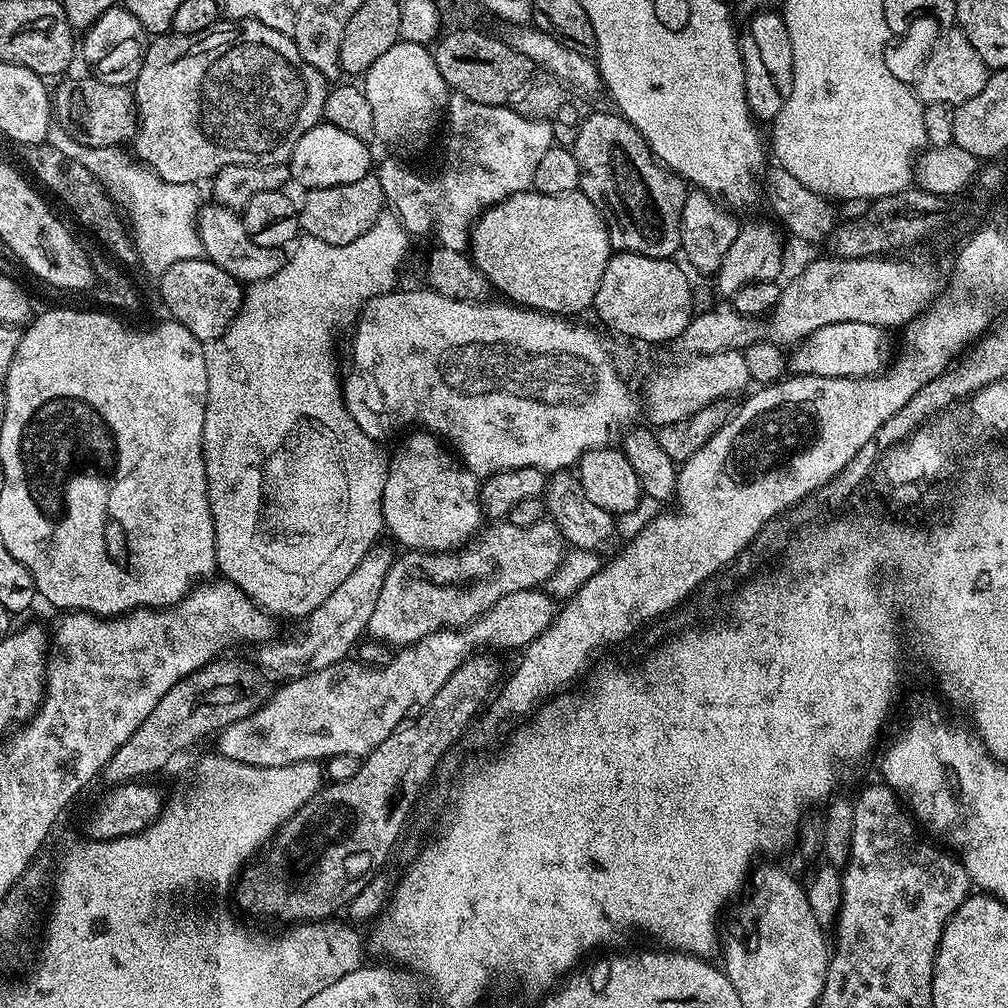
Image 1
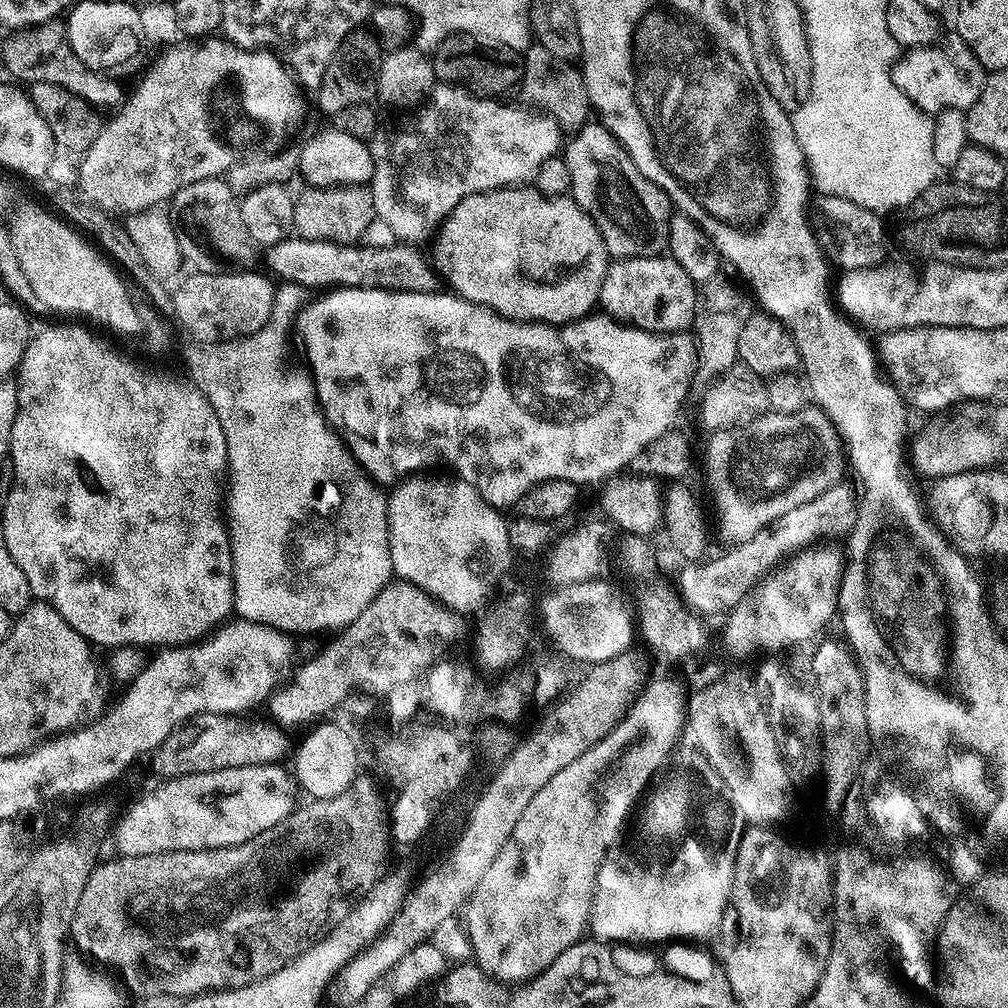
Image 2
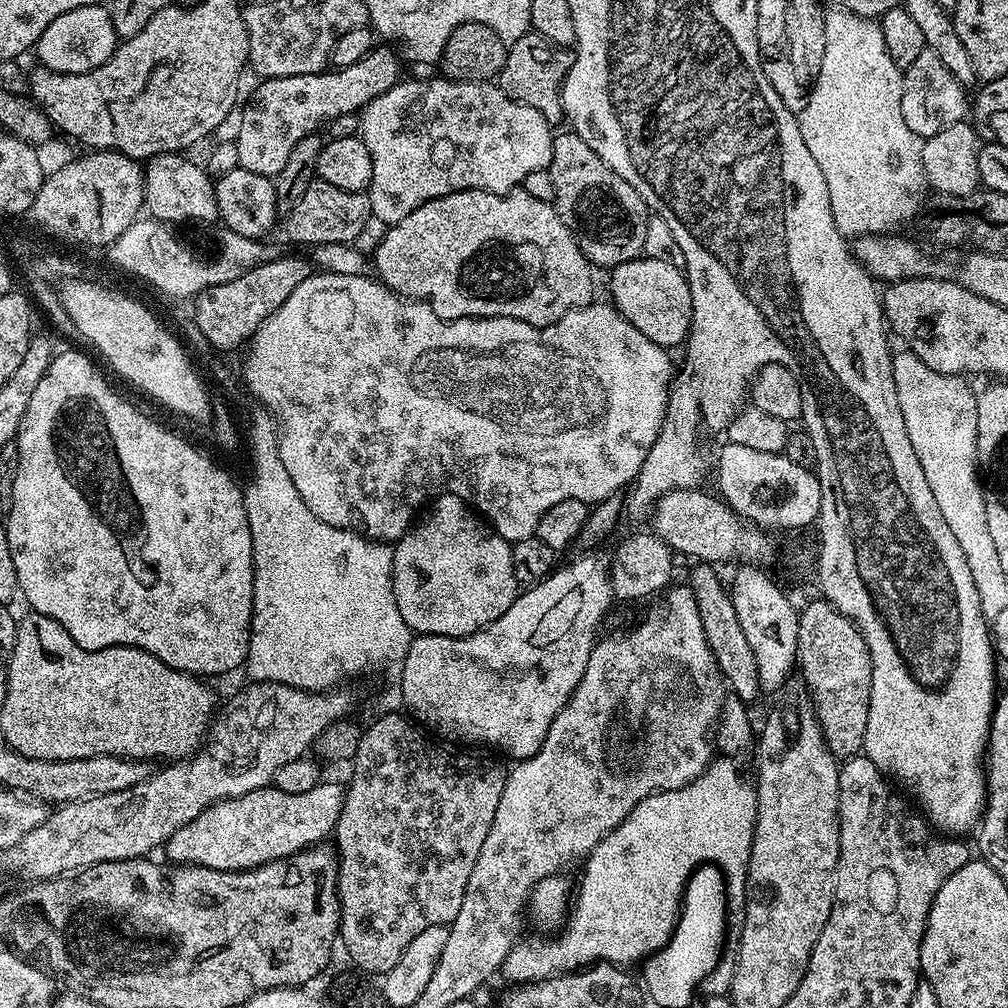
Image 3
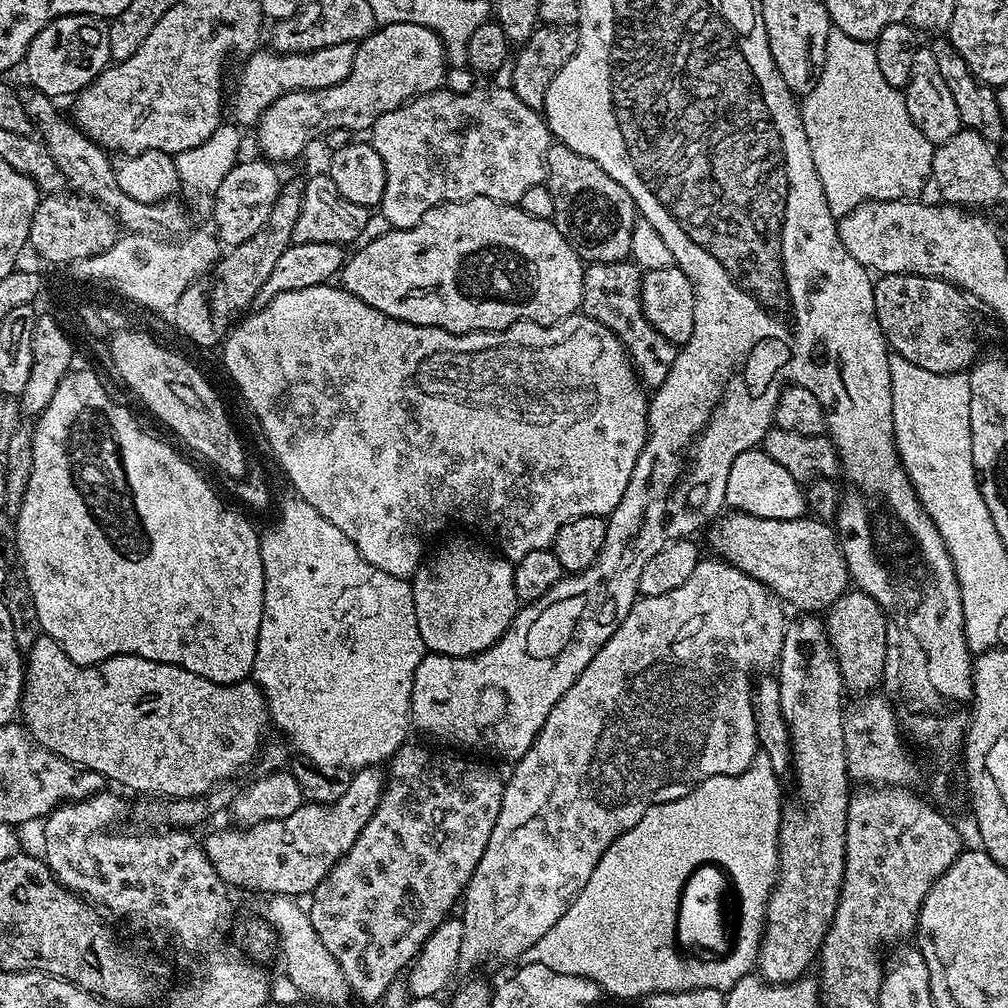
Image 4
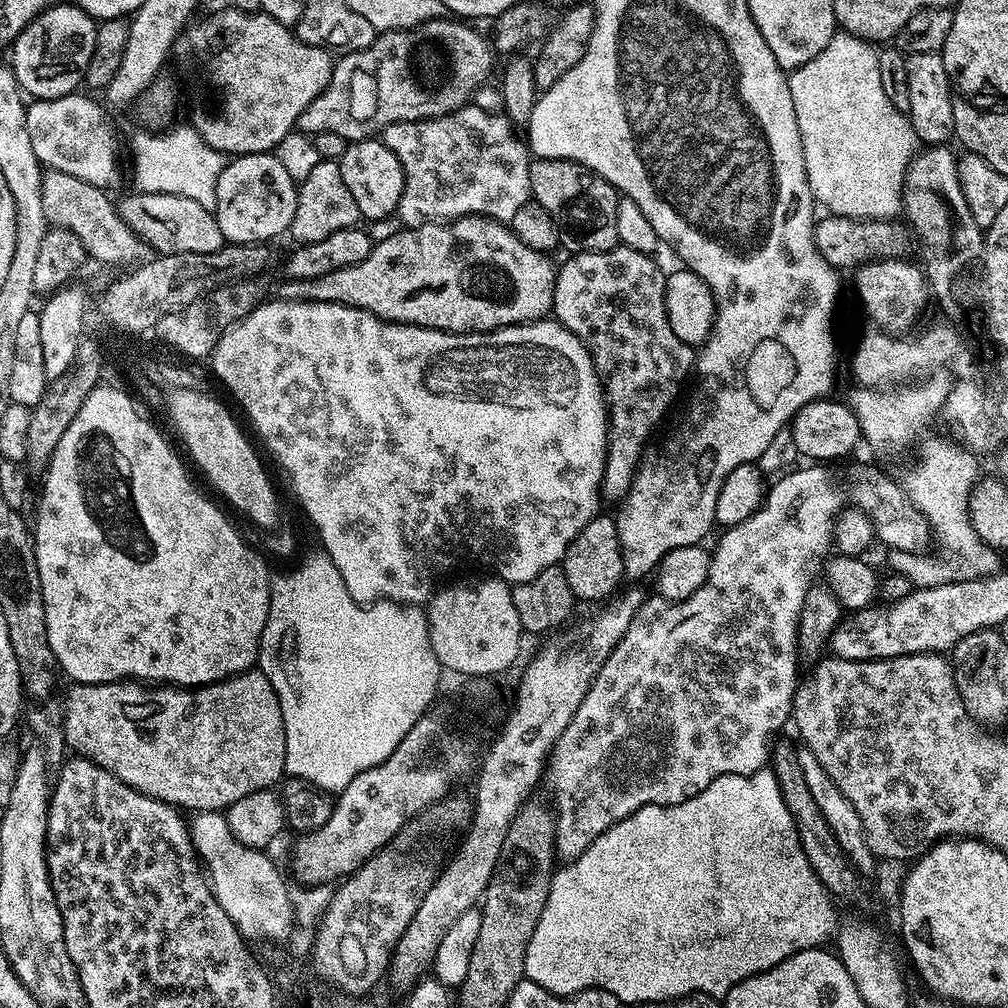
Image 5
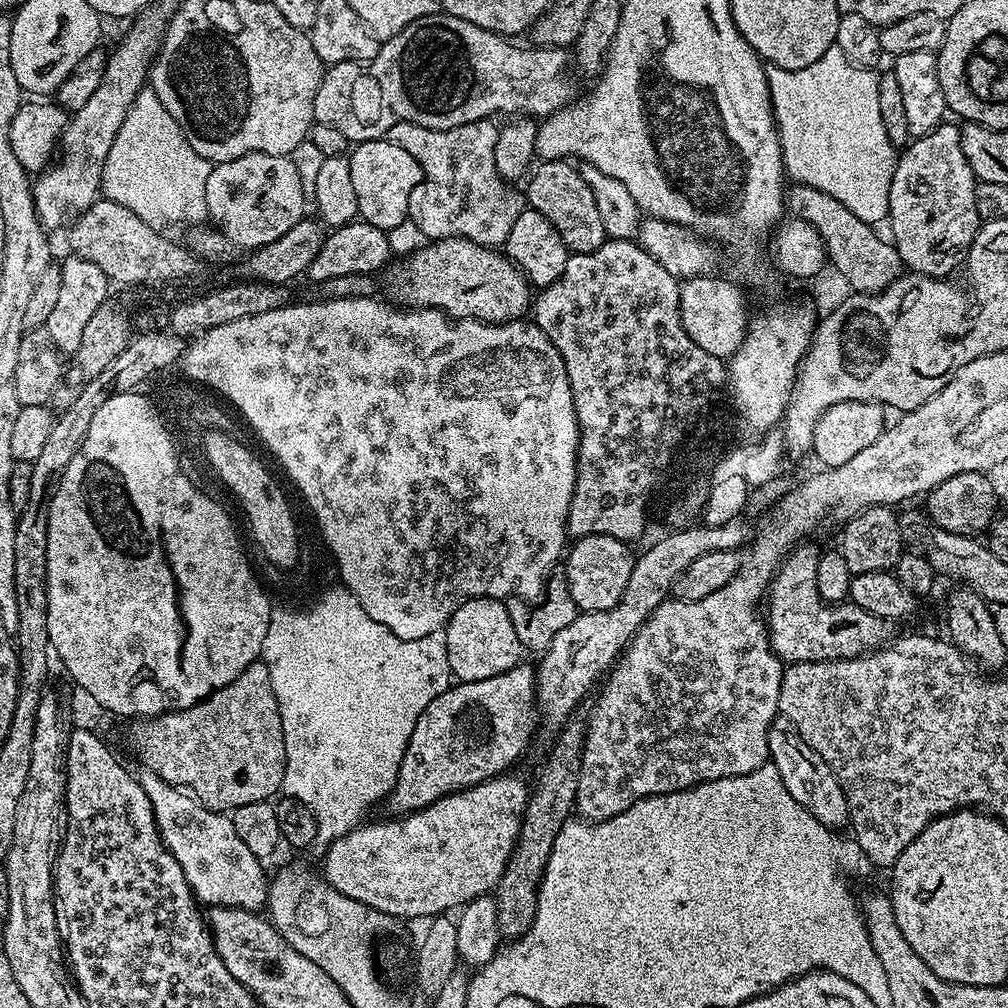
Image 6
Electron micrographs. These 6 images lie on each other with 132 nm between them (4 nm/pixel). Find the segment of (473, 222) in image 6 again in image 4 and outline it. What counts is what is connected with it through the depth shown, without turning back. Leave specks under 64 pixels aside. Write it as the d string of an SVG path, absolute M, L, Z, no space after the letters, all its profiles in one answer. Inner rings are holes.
M511 87L504 88L476 88L473 92L448 92L441 90L438 92L428 92L424 96L415 95L411 100L404 104L399 104L394 110L382 114L382 118L375 120L370 129L370 142L374 150L378 150L378 158L386 166L386 190L382 190L382 198L378 205L379 215L386 218L389 229L412 228L430 210L439 204L449 204L459 200L469 200L470 198L494 198L503 204L519 205L522 194L530 190L530 186L538 186L545 183L548 175L546 158L548 157L548 145L550 143L550 133L548 131L548 122L537 109L526 106L522 98L515 96Z

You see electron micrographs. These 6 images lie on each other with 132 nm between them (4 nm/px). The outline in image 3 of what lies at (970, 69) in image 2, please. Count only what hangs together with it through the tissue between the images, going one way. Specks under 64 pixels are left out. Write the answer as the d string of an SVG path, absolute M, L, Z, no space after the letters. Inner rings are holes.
M926 50L922 54L918 54L918 58L914 58L914 62L910 62L908 68L903 69L902 118L906 118L906 126L910 126L910 130L914 130L914 134L918 134L922 138L938 134L938 130L951 124L961 123L970 112L970 96L964 93L967 92L965 85L960 84L958 78L954 78L954 74L950 74L950 70L946 70L946 66L938 64L938 62L942 62L942 58L938 58L938 54Z

